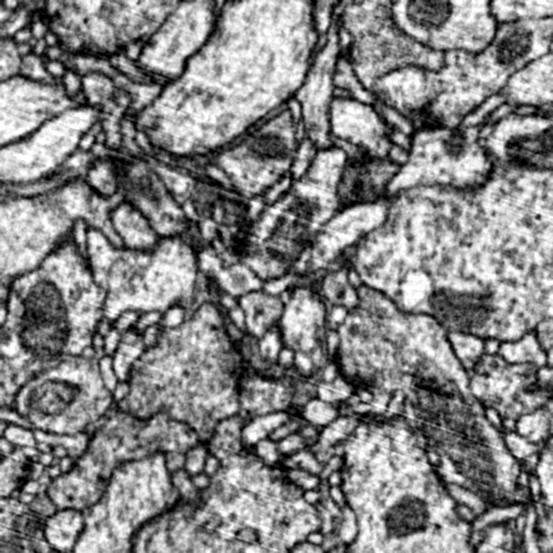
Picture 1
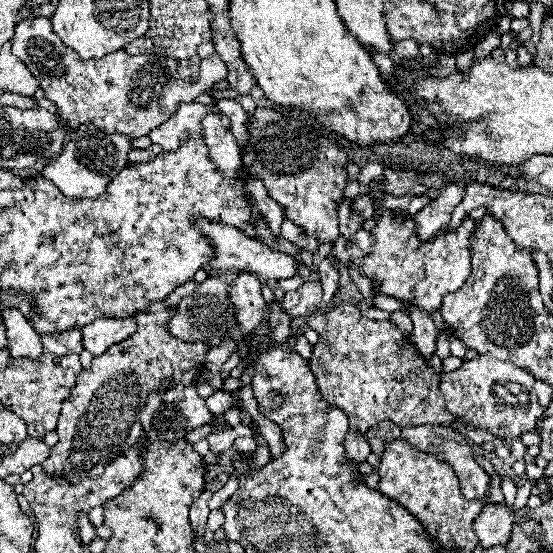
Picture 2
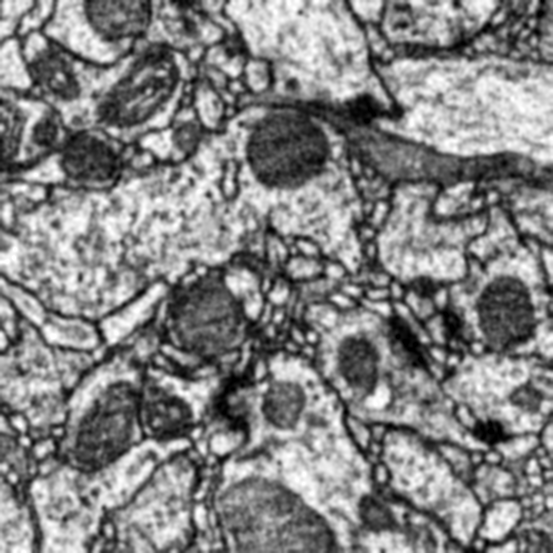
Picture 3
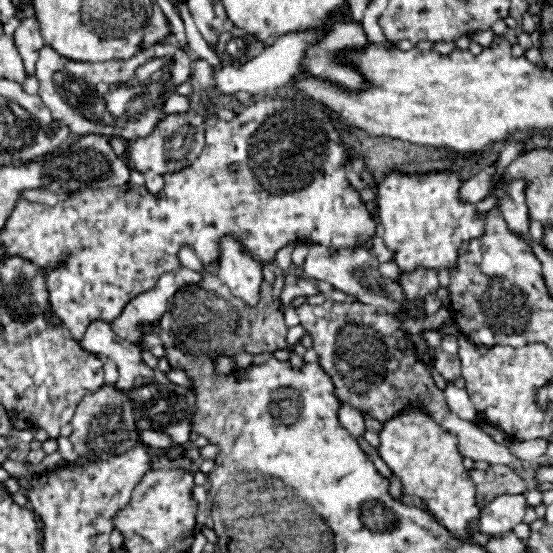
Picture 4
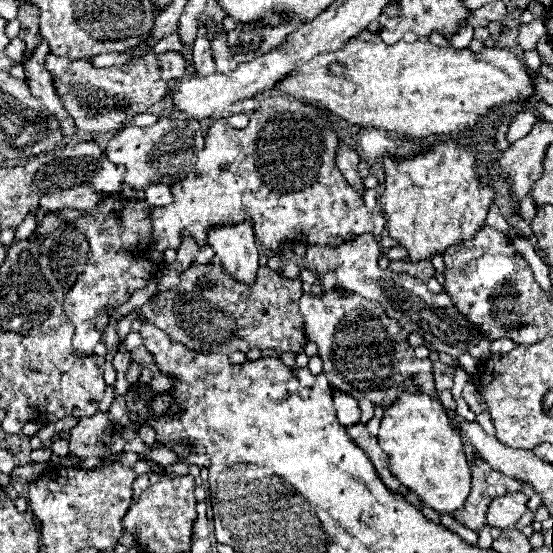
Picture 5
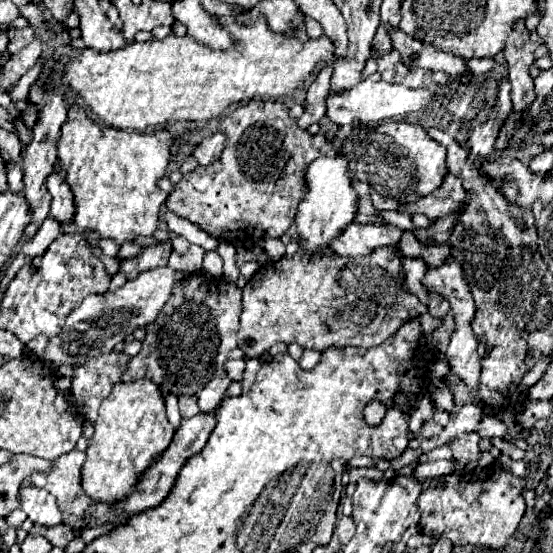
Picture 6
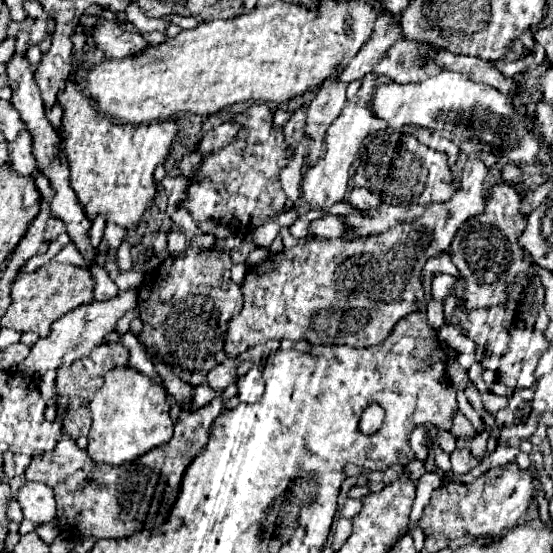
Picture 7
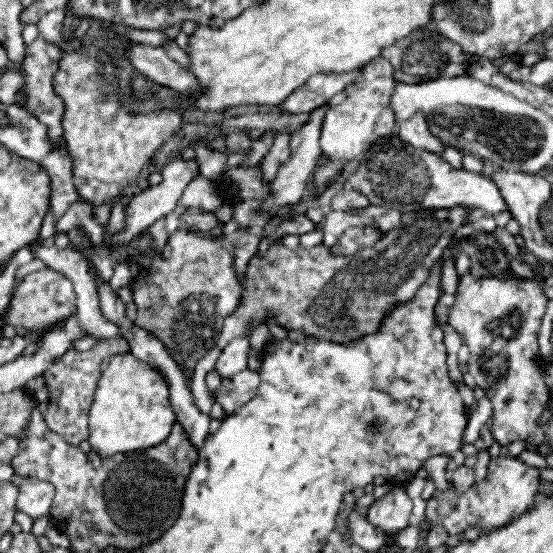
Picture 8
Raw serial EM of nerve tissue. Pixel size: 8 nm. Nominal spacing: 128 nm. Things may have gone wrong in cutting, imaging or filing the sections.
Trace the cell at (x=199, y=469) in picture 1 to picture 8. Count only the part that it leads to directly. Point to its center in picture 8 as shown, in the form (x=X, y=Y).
(x=234, y=358)

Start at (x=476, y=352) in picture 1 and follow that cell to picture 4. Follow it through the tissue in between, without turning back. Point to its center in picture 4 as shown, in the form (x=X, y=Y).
(x=148, y=308)

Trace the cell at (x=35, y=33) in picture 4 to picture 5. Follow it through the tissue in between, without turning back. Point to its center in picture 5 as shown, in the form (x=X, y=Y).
(x=39, y=83)

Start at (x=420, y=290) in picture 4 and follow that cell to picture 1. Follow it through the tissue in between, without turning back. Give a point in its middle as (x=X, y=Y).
(x=131, y=347)

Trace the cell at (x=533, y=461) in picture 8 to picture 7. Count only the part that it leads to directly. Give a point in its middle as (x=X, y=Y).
(x=503, y=455)

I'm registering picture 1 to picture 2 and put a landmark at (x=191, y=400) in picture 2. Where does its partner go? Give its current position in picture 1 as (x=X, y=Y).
(x=361, y=400)

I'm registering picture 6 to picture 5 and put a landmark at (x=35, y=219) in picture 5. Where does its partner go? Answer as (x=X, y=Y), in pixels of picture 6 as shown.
(x=517, y=219)

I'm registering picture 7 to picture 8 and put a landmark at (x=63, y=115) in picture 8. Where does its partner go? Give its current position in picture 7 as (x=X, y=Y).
(x=63, y=115)

